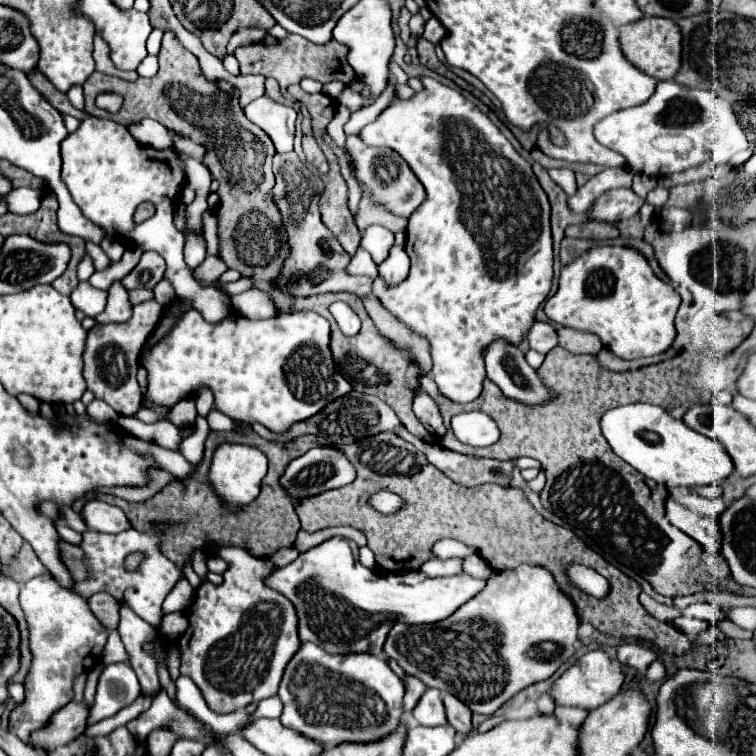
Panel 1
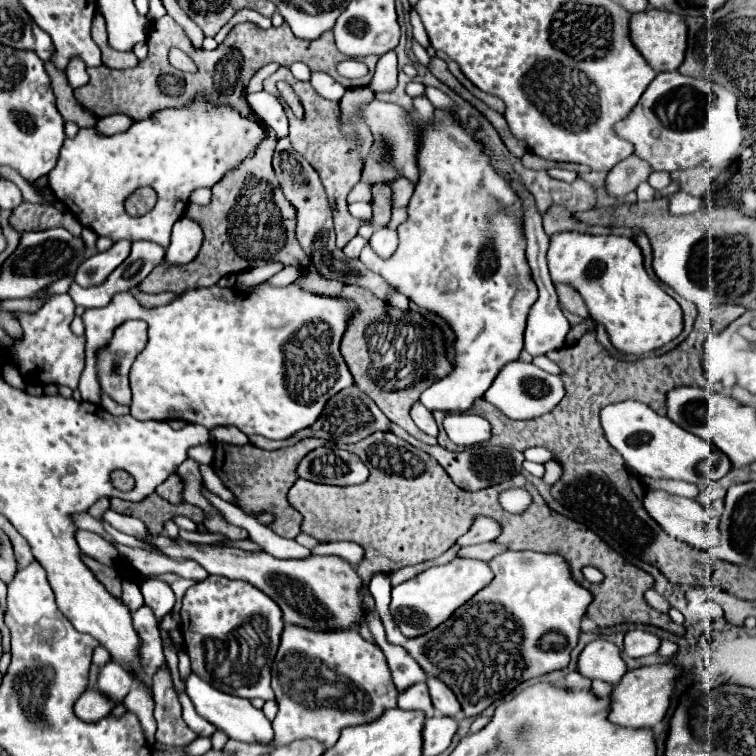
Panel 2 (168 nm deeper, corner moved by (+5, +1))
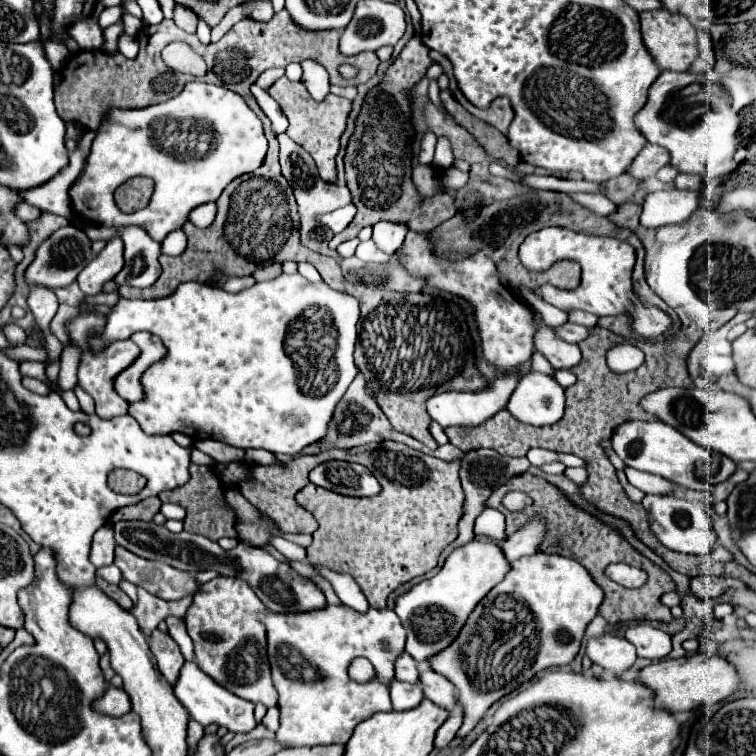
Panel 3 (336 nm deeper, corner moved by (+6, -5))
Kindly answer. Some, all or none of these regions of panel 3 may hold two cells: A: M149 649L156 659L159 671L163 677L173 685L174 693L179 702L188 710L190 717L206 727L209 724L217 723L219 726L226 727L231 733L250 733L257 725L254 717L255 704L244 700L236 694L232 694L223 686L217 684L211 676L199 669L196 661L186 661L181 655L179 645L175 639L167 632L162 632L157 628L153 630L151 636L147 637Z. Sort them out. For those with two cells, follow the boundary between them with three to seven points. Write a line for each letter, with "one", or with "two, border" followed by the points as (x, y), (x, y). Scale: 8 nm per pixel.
A: two, border (186, 661), (180, 667), (174, 685)

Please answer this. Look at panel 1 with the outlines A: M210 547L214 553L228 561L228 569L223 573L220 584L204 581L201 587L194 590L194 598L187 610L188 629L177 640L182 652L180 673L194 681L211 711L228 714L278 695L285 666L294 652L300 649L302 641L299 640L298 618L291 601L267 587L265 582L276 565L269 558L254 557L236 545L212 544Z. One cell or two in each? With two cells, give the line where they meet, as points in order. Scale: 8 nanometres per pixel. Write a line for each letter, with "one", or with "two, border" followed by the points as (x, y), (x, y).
A: one

